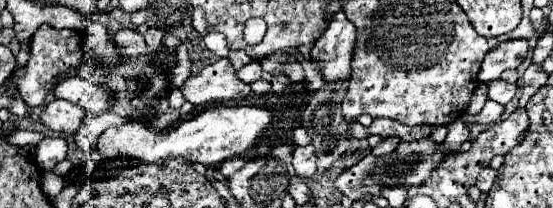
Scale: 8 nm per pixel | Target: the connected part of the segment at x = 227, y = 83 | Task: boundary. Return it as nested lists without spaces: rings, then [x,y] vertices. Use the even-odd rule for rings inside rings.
[[[227,58],[203,68],[197,76],[183,82],[181,92],[187,102],[203,106],[209,102],[231,102],[249,94],[249,84],[237,80],[235,68]]]

